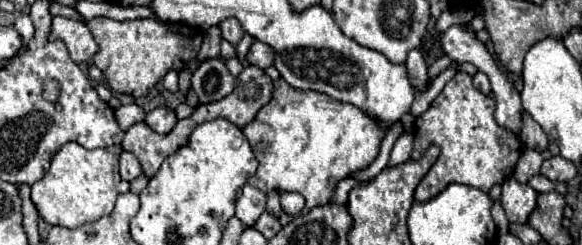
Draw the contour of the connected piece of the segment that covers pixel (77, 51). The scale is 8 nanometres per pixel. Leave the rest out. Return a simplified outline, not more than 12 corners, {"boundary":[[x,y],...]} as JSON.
{"boundary":[[53,16],[49,40],[65,42],[71,60],[99,50],[85,22]]}

